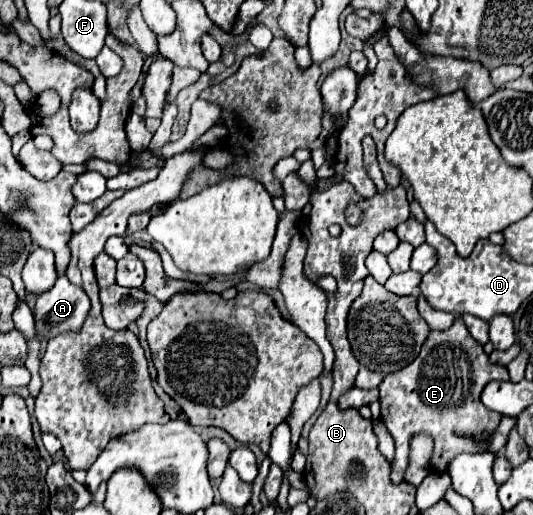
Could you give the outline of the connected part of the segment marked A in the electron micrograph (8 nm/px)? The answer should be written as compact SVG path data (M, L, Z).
M62 275L52 289L40 293L36 299L34 319L42 343L52 339L52 335L58 335L60 331L76 331L76 327L84 323L88 307L90 299L84 289L68 283L68 277Z

